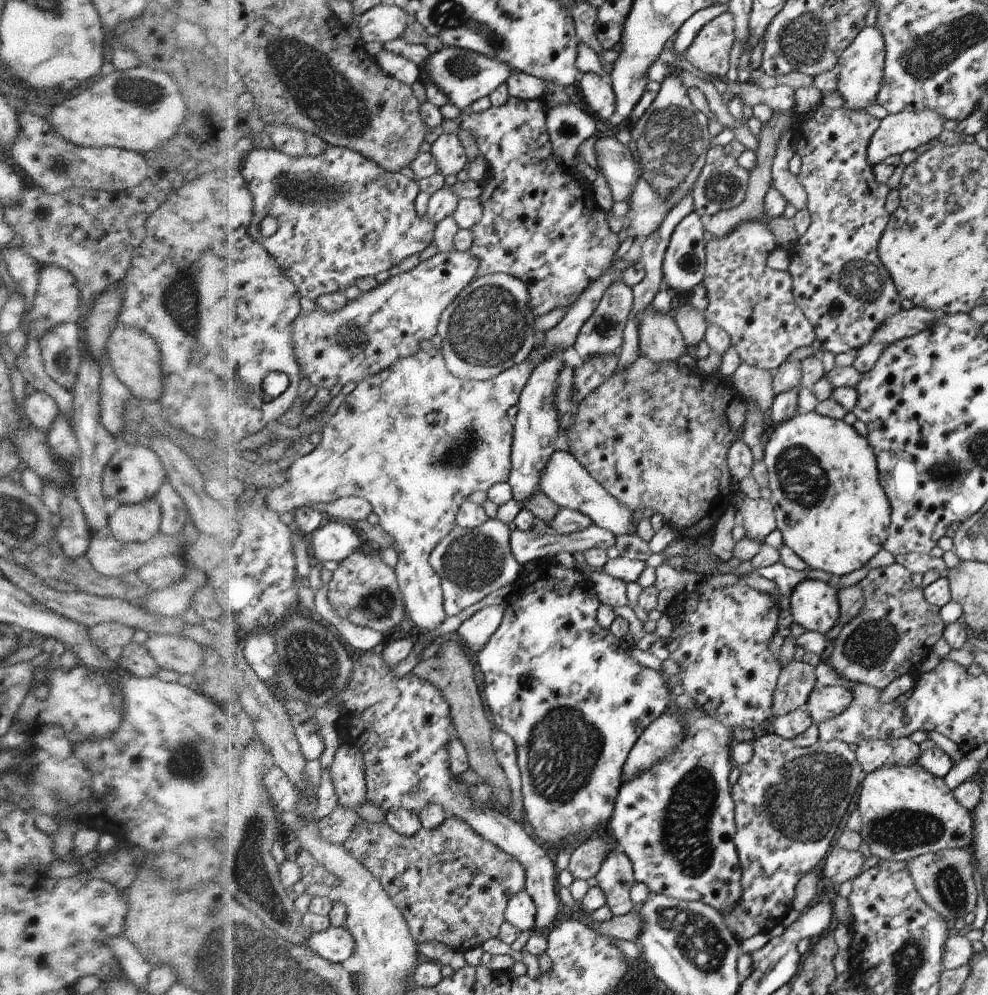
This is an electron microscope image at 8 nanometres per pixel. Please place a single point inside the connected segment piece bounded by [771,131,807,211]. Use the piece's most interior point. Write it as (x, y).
(786, 183)

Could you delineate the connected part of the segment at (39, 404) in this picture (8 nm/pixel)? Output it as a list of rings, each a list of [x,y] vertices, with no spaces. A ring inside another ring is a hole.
[[[36,391],[32,396],[24,398],[24,412],[30,419],[31,425],[40,432],[50,432],[52,422],[60,414],[58,402],[44,391]]]

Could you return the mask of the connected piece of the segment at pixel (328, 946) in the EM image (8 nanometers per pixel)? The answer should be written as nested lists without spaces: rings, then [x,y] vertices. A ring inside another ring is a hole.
[[[332,925],[327,931],[314,933],[310,948],[331,962],[342,963],[356,954],[358,944],[350,928]]]

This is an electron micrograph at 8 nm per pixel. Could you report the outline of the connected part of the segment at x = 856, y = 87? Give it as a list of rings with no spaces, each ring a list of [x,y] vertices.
[[[866,27],[839,58],[840,74],[838,92],[844,99],[842,108],[846,110],[865,110],[874,106],[879,98],[884,78],[886,45],[883,32],[878,27]]]

